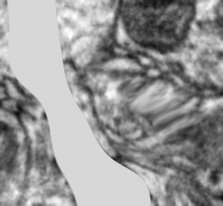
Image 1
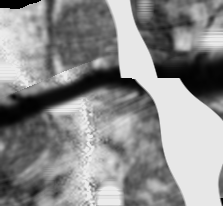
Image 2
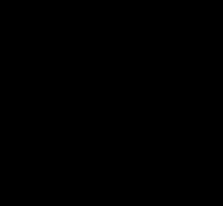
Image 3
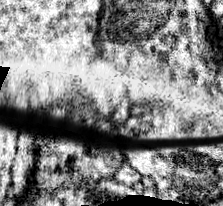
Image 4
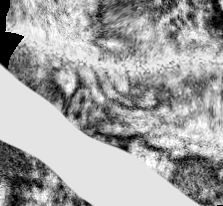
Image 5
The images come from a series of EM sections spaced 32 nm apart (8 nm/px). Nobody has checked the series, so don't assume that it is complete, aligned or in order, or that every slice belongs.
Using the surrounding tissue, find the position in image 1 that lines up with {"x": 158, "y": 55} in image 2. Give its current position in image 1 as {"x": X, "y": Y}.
{"x": 149, "y": 33}

